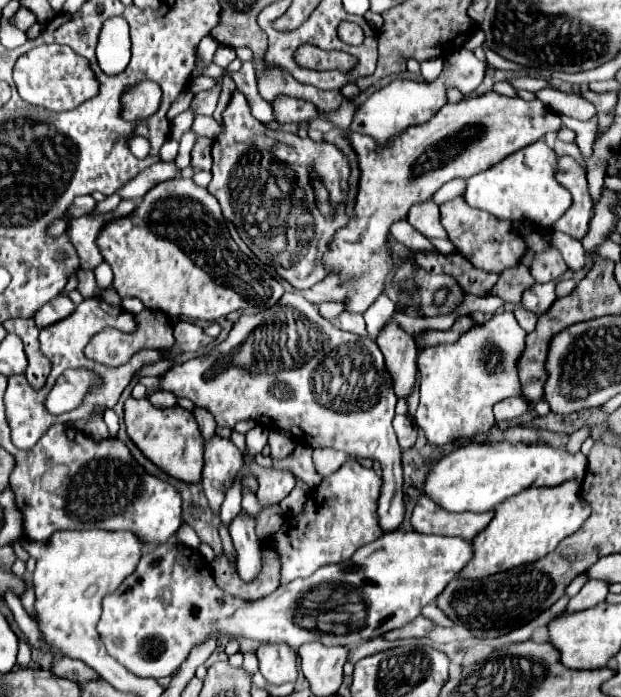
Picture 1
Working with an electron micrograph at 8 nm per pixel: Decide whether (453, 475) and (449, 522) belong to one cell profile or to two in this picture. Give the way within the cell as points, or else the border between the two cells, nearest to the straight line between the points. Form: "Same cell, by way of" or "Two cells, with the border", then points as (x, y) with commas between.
Two cells, with the border (425, 494), (433, 497), (434, 501), (439, 506), (442, 506), (442, 509), (447, 509), (452, 513), (464, 511), (483, 513), (487, 510), (494, 510)

